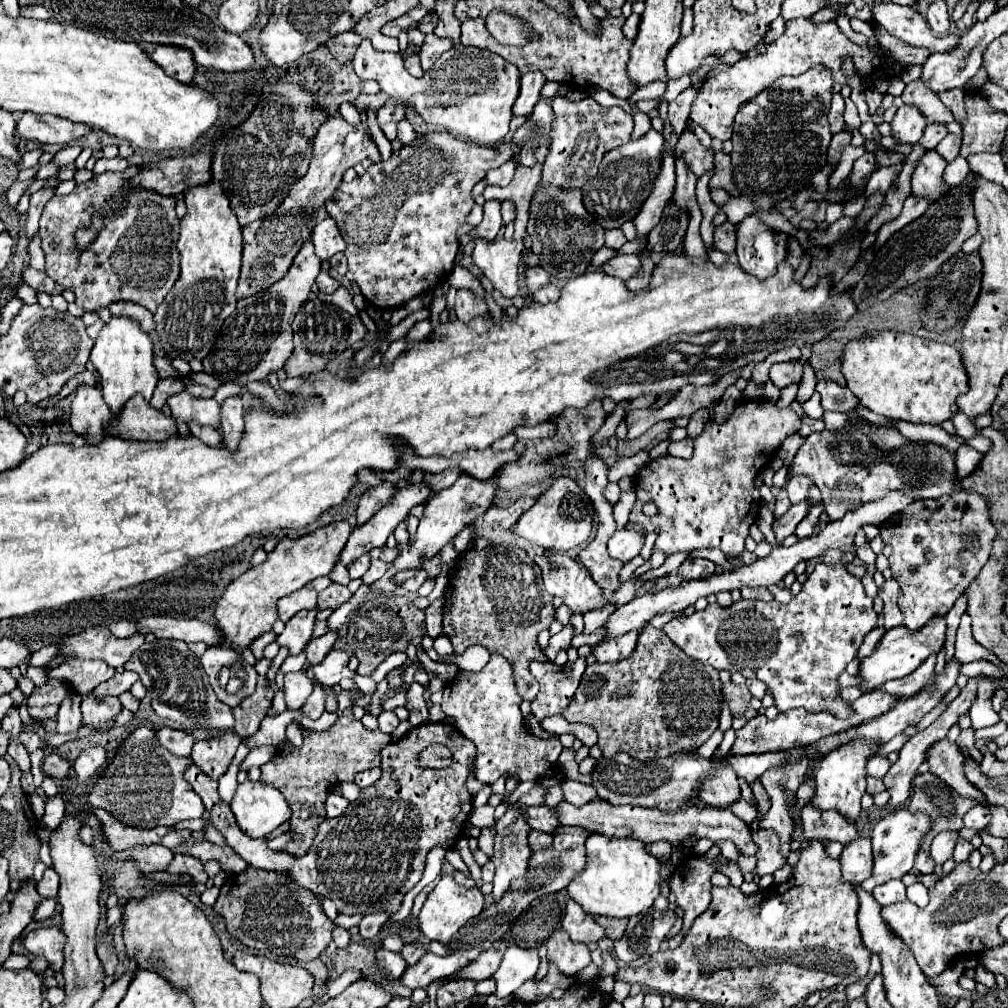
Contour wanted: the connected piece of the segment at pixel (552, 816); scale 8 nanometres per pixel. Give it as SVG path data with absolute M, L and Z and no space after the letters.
M541 805L541 807L529 807L527 809L527 823L537 829L537 831L545 831L549 835L557 833L561 823L557 819L557 811L555 807L549 805Z

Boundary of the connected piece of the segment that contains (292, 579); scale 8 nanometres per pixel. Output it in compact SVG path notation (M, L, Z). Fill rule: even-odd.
M335 521L297 539L285 537L269 553L265 563L251 567L241 577L231 581L215 607L215 625L221 631L221 645L243 651L251 647L259 635L271 631L273 623L277 621L277 599L301 589L317 577L329 575L349 535L351 525L347 521Z

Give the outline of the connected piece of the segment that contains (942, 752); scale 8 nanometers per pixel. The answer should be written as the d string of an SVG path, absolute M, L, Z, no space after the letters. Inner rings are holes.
M949 739L939 741L939 745L935 745L931 753L927 753L927 763L931 767L931 773L953 787L961 797L975 799L979 801L979 805L991 807L985 793L973 787L967 777L963 777L963 753L957 749L955 743L951 743Z

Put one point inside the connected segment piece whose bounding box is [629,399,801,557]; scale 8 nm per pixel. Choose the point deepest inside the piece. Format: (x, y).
(707, 502)

